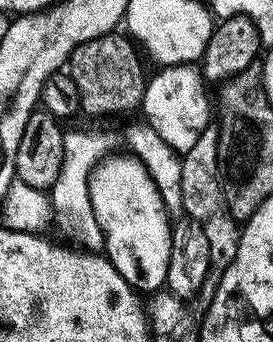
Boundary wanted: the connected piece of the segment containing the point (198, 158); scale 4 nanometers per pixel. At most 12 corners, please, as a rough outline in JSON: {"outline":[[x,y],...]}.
{"outline":[[218,129],[181,153],[185,215],[211,246],[202,289],[220,286],[236,258],[239,225],[222,198]]}

